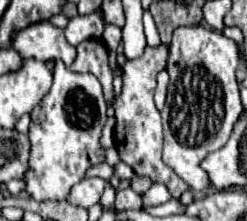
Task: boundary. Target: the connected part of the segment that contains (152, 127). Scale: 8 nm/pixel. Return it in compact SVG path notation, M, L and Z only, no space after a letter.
M160 45L156 49L146 47L140 59L124 63L124 75L122 75L124 89L122 89L122 95L114 101L116 119L118 119L114 135L116 135L116 147L122 161L126 161L138 175L148 175L152 177L153 182L164 184L170 190L171 196L179 199L184 191L188 191L188 187L162 161L162 147L164 147L162 121L152 99L154 87L156 87L156 75L158 71L166 69L166 59L168 59L168 47Z

